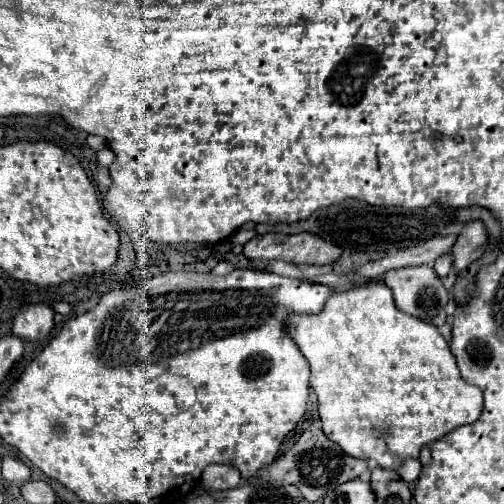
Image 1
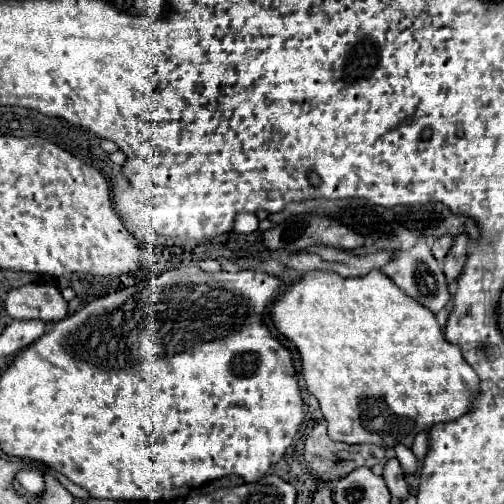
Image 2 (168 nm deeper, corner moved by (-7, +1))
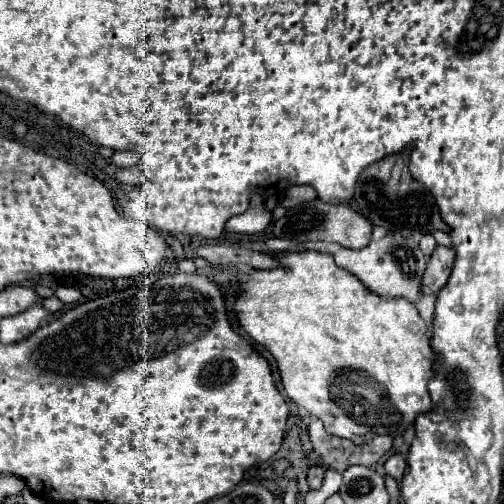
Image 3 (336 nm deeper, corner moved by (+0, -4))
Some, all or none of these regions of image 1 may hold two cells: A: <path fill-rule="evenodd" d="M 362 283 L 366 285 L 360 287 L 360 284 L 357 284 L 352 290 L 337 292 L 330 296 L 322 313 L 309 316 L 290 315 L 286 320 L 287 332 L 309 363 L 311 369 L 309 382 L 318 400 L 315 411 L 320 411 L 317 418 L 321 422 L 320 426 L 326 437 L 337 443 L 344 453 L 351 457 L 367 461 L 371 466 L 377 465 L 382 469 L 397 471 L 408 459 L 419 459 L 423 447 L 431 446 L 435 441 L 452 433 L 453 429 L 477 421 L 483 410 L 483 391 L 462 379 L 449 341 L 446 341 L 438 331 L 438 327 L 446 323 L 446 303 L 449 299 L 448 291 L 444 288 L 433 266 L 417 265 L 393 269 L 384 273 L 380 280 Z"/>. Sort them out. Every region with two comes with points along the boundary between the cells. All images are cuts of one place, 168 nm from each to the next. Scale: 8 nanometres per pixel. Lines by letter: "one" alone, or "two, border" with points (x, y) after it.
A: two, border (379, 280), (391, 290), (394, 304), (399, 310), (433, 324), (437, 328)

